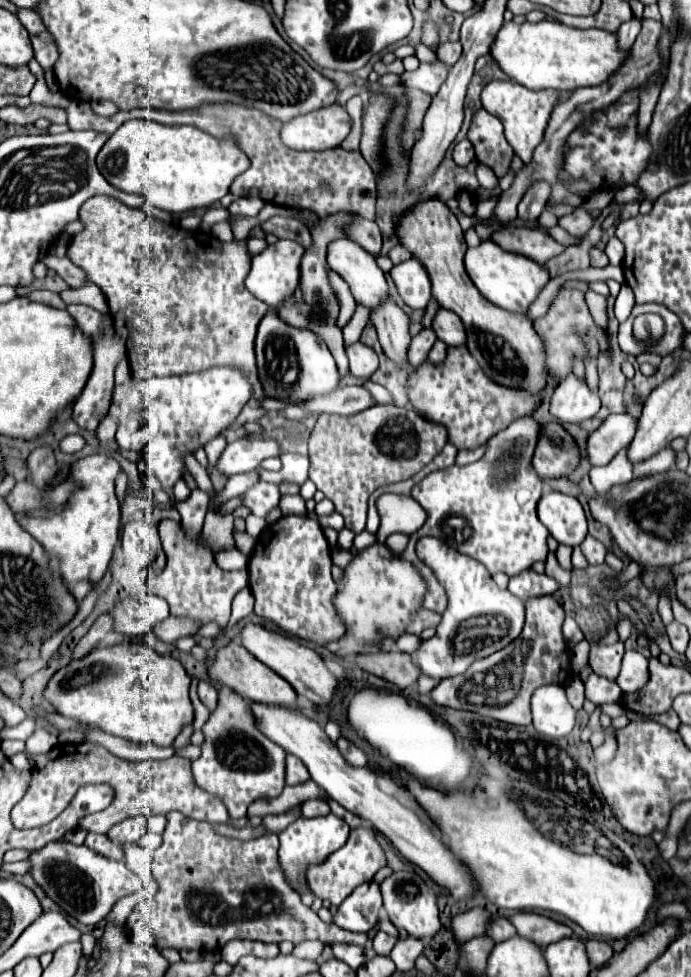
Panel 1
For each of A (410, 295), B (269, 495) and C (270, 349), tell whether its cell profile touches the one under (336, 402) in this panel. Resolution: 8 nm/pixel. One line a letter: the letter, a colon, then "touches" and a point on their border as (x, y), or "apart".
A: apart
B: apart
C: touches (318, 395)

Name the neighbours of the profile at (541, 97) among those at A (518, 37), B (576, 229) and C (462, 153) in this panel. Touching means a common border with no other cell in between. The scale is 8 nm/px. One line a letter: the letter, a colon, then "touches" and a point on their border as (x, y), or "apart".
A: touches (534, 89)
B: apart
C: apart

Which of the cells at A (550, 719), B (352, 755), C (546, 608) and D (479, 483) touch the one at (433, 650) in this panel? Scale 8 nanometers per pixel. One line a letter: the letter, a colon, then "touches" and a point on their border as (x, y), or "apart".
A: apart
B: apart
C: touches (481, 658)
D: touches (430, 569)

